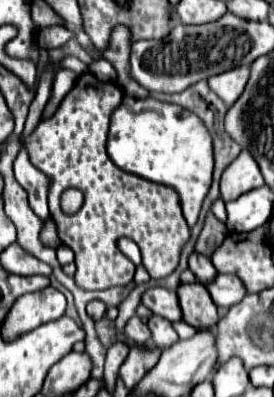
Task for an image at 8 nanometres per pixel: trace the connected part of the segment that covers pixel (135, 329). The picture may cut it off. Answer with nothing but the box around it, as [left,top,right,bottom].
[125,317,151,345]

